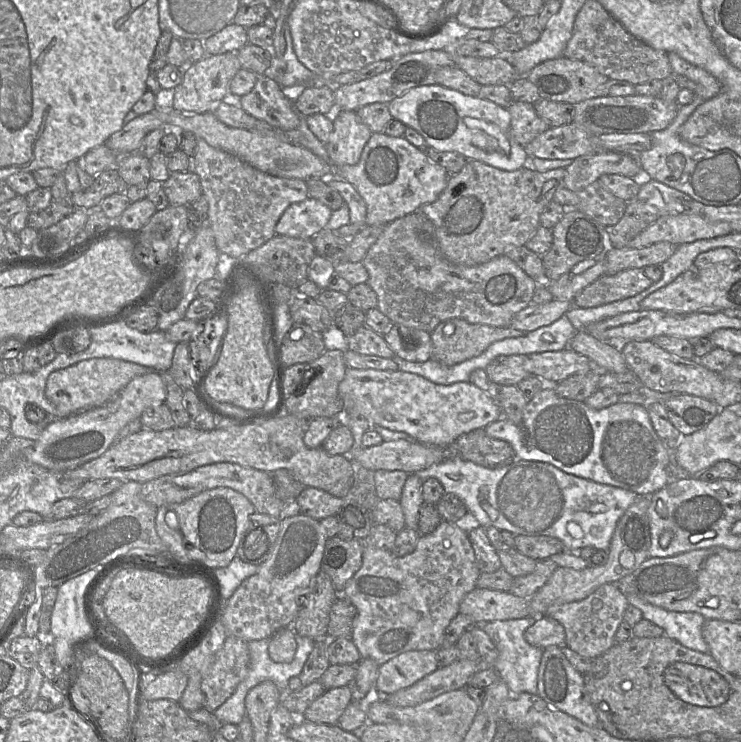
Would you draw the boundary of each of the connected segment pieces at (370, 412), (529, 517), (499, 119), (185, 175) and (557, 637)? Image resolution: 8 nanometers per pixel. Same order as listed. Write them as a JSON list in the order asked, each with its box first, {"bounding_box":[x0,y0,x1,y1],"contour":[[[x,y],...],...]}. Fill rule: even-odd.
[{"bounding_box":[338,367,504,446],"contour":[[[347,367],[338,386],[343,412],[363,416],[372,425],[404,432],[425,445],[447,446],[457,437],[483,429],[504,415],[499,405],[470,382],[439,385],[401,370],[354,369]]]},{"bounding_box":[414,454,638,552],"contour":[[[516,454],[514,462],[497,469],[489,469],[460,457],[451,457],[414,474],[423,481],[436,478],[446,493],[460,498],[468,509],[468,517],[475,525],[492,526],[515,536],[554,537],[562,541],[567,552],[578,552],[588,546],[608,551],[618,520],[638,498],[638,494],[634,492],[568,474],[549,463],[517,459]]]},{"bounding_box":[387,84,530,171],"contour":[[[434,84],[412,88],[387,105],[393,119],[399,120],[406,127],[416,130],[425,139],[427,146],[438,151],[457,152],[468,160],[477,160],[505,171],[514,171],[529,165],[530,157],[524,147],[512,137],[509,111],[492,101],[471,97],[459,91]]]},{"bounding_box":[162,168,202,206],"contour":[[[192,168],[170,173],[162,184],[170,206],[186,206],[202,196],[200,178]]]},{"bounding_box":[524,616,566,649],"contour":[[[539,616],[524,633],[527,643],[545,649],[549,646],[566,645],[566,633],[562,624],[548,616]]]}]

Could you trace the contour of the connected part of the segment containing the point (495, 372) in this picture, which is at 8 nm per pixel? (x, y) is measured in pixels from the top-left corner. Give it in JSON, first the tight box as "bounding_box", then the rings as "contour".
{"bounding_box":[485,355,531,385],"contour":[[[528,355],[499,356],[485,368],[490,381],[498,385],[517,385],[531,374],[526,370]]]}

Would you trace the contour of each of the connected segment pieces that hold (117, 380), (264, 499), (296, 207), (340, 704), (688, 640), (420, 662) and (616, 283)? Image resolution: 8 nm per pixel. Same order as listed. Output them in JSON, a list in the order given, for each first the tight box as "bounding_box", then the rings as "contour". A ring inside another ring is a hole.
[{"bounding_box":[45,358,159,419],"contour":[[[93,358],[52,372],[46,382],[45,395],[55,407],[55,419],[101,407],[111,401],[137,376],[159,373],[154,368],[114,358]]]},{"bounding_box":[140,462,282,517],"contour":[[[227,462],[201,466],[184,474],[164,475],[142,483],[140,498],[158,508],[173,503],[181,503],[203,491],[214,488],[231,488],[243,494],[253,504],[256,513],[273,517],[280,516],[282,500],[278,497],[271,474]]]},{"bounding_box":[275,197,332,239],"contour":[[[308,197],[286,208],[275,227],[276,235],[310,239],[326,227],[332,210]]]},{"bounding_box":[298,686,351,725],"contour":[[[347,686],[327,690],[310,704],[298,720],[337,725],[338,719],[351,702],[351,691]]]},{"bounding_box":[626,596,709,653],"contour":[[[626,596],[628,603],[638,608],[644,619],[664,630],[665,636],[702,653],[709,647],[702,636],[705,617],[696,612],[674,612],[654,606],[636,596]]]},{"bounding_box":[372,650,438,696],"contour":[[[415,650],[404,652],[379,666],[372,696],[389,696],[438,669],[437,652]]]},{"bounding_box":[574,269,652,308],"contour":[[[627,269],[614,275],[603,275],[582,289],[574,298],[574,307],[594,308],[633,297],[651,286],[652,281],[642,269]]]}]

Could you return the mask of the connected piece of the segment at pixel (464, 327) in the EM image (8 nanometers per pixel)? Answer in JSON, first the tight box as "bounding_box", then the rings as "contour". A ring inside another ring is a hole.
{"bounding_box":[431,318,527,366],"contour":[[[451,318],[431,332],[431,358],[453,366],[479,356],[496,341],[527,333],[511,327],[472,324],[461,318]]]}

